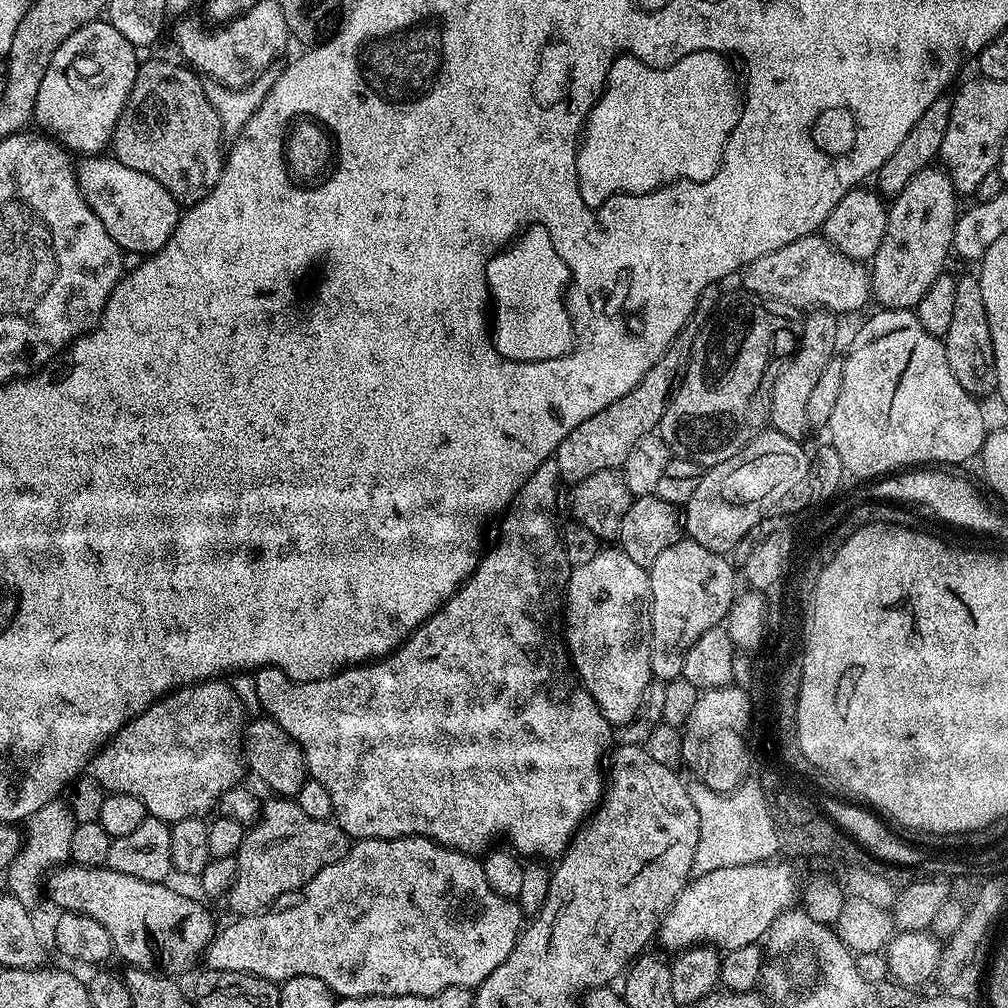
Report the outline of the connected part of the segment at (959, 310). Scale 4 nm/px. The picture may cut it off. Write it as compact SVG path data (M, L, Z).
M979 275L960 276L956 281L957 296L954 298L954 314L950 330L942 337L946 358L954 378L962 382L962 390L971 396L985 398L996 390L996 371L994 370L994 346L990 338L990 322L986 318L986 305L982 303L982 286Z

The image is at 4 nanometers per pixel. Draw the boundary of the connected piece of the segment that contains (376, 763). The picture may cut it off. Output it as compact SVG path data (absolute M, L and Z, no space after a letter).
M556 459L542 462L542 466L538 466L538 470L530 474L522 490L518 490L516 497L509 502L499 517L500 537L497 538L496 545L481 555L478 567L457 588L451 598L429 620L418 625L409 634L408 639L387 656L341 668L330 678L314 682L291 680L280 668L255 669L261 709L271 719L276 720L278 726L282 726L282 730L286 730L286 734L290 734L292 741L300 747L309 777L326 786L330 793L330 802L334 802L332 814L335 823L339 824L340 829L353 841L425 836L459 852L480 854L493 843L491 840L495 836L504 835L508 836L507 843L521 857L556 858L568 847L568 843L576 834L576 829L592 815L596 805L600 803L600 797L606 787L602 765L609 751L608 740L610 744L614 736L614 728L604 717L594 698L580 683L580 677L576 675L576 669L572 666L566 632L562 627L564 594L568 590L570 565L566 558L561 529L559 527L556 529L556 503L559 500L561 503L562 500L560 487L562 481Z

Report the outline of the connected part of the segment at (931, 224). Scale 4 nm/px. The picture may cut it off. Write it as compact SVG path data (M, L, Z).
M929 166L914 174L906 186L891 201L886 222L886 234L882 234L882 242L870 261L870 275L872 277L872 291L875 303L884 308L915 309L917 302L930 290L934 278L938 278L945 271L944 263L952 252L952 239L956 229L958 207L956 199L958 193L952 185L952 178L943 167Z

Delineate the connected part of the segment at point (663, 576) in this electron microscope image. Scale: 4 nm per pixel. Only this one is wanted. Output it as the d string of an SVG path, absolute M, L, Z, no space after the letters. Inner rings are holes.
M681 538L667 548L648 569L652 613L650 614L650 666L657 681L667 682L682 677L686 650L711 628L727 621L732 601L738 595L738 572L727 555L706 550L690 538Z

